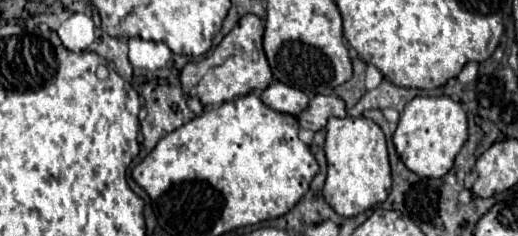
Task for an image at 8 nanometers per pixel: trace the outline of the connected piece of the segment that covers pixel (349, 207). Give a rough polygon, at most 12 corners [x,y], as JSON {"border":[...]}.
{"border":[[329,118],[325,202],[343,218],[387,200],[383,130]]}

